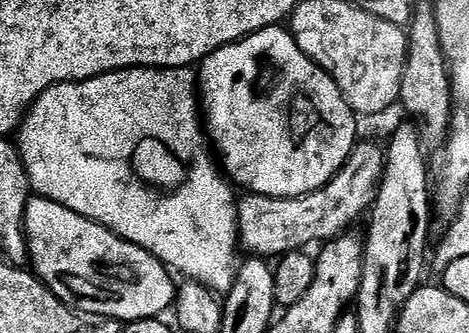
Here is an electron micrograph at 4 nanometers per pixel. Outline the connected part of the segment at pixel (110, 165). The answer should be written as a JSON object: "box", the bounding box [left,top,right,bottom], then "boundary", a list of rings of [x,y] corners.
{"box":[17,68,240,295],"boundary":[[[194,68],[118,69],[84,81],[66,81],[49,87],[27,110],[23,123],[17,130],[17,144],[21,159],[25,163],[29,183],[38,196],[61,203],[61,207],[69,207],[69,211],[113,231],[121,239],[149,251],[149,255],[157,258],[162,265],[166,265],[168,270],[174,271],[176,274],[184,273],[182,276],[186,280],[204,285],[216,295],[226,295],[231,290],[237,268],[235,249],[240,248],[237,193],[232,182],[221,172],[220,166],[213,156],[213,149],[209,144],[204,122],[201,120],[201,97],[197,92],[197,73]]]}

